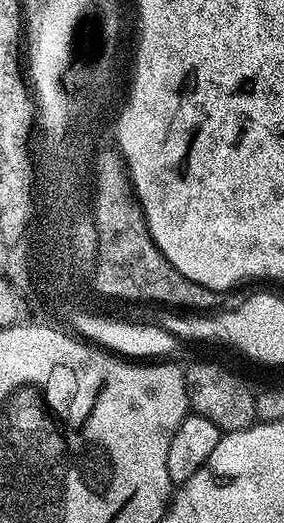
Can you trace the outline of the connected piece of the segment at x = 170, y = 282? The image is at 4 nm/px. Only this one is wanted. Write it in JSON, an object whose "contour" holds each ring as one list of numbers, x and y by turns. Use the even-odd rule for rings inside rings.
{"contour":[[103,167,103,175,99,175,99,235,103,235,103,263,99,263,99,287,103,287,103,291,111,291,112,294,155,296,179,303,206,303,209,308,212,306,212,294,205,294,203,287,195,287,195,283,187,283,183,275,175,275,175,271,171,271,171,267,167,267,167,263,159,259,159,247,149,233,143,206,139,204,131,182,123,178,121,167]]}

